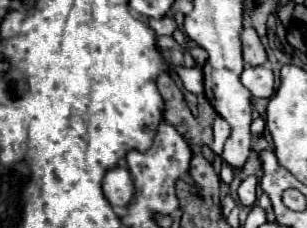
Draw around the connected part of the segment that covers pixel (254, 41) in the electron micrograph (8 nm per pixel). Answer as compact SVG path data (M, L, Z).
M245 25L241 33L241 41L243 41L243 61L247 65L263 65L267 61L265 47L251 25Z

